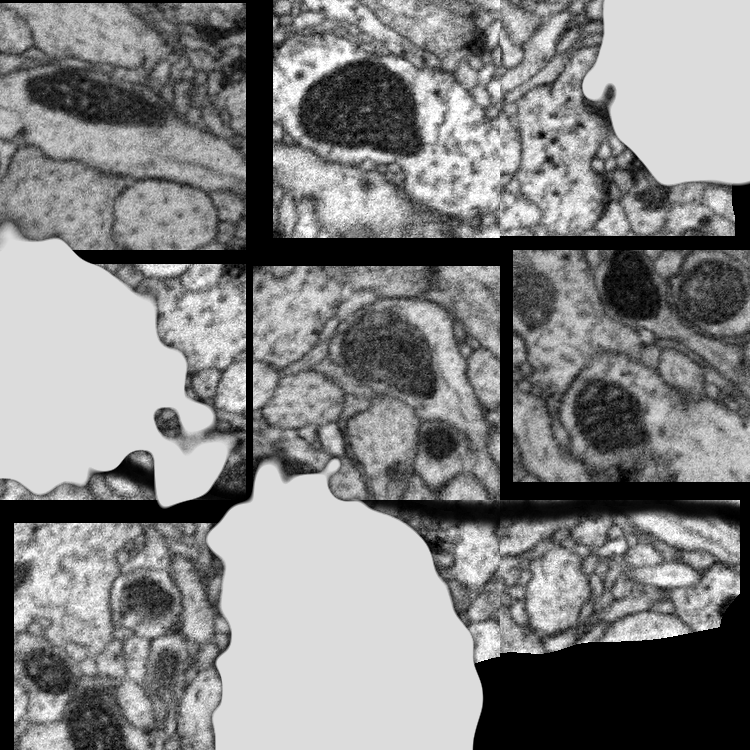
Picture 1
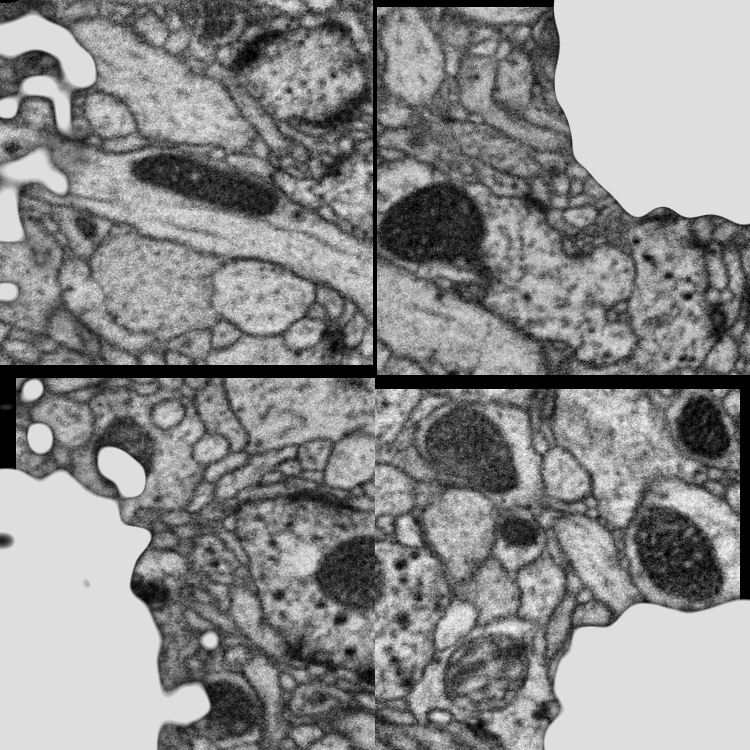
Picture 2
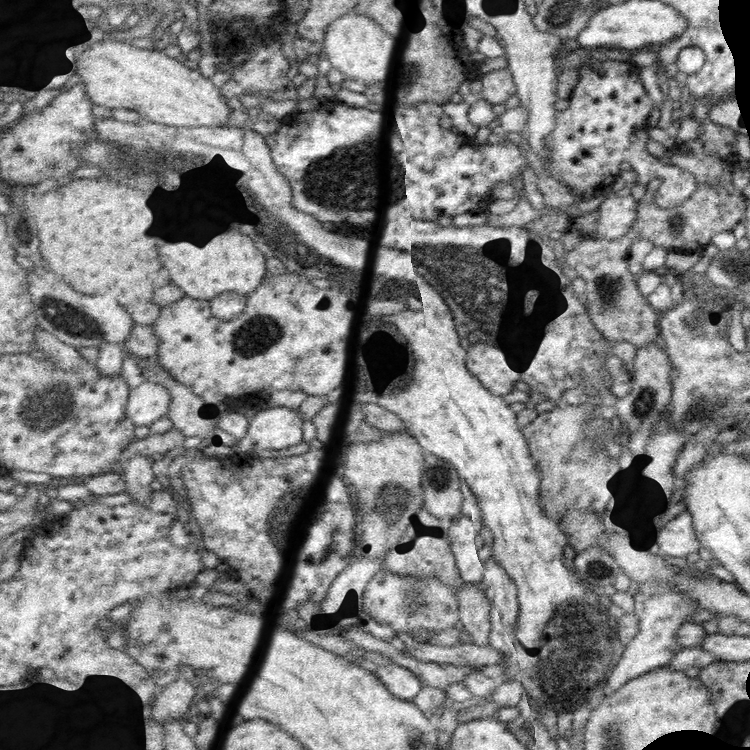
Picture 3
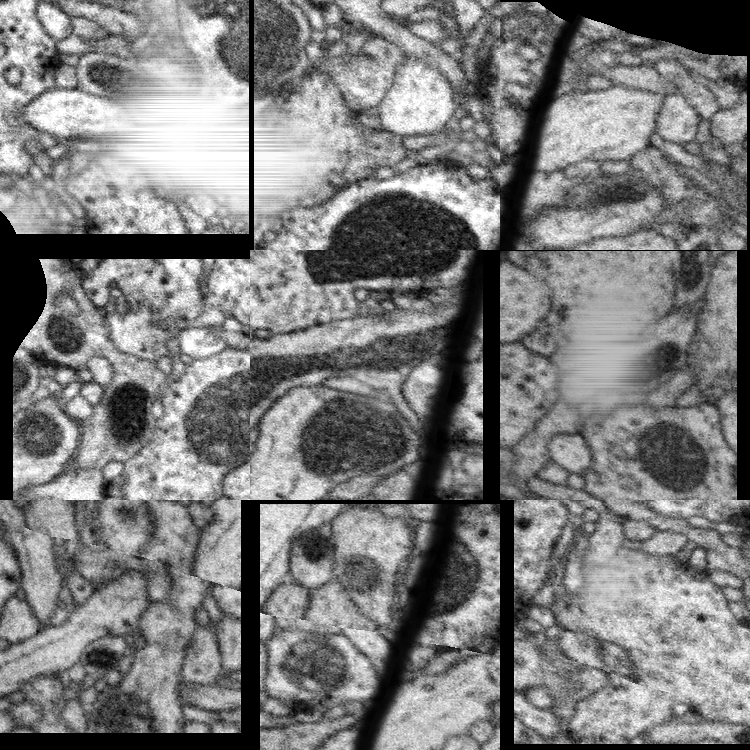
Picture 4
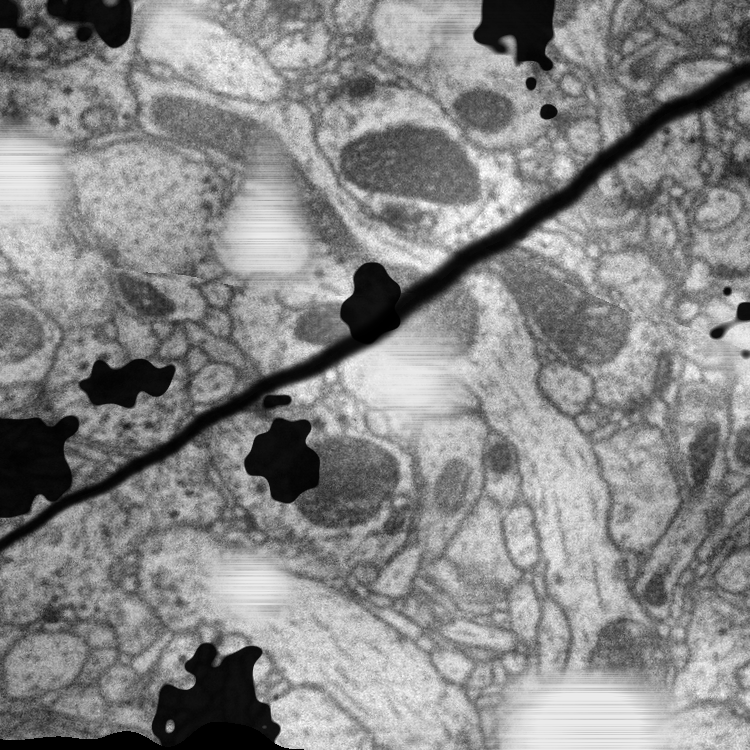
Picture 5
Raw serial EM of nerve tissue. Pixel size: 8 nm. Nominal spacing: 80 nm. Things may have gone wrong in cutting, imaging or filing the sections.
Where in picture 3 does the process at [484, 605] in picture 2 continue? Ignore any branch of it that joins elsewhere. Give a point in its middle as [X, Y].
[426, 551]

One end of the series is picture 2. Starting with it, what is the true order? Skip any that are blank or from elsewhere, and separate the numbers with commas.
2, 1, 4, 3, 5

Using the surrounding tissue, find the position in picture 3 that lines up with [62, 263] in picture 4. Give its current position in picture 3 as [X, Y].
[677, 148]

